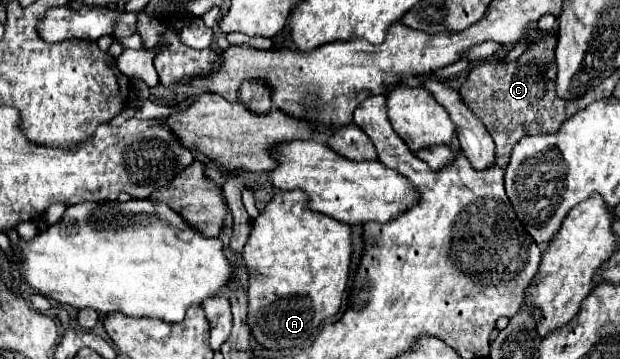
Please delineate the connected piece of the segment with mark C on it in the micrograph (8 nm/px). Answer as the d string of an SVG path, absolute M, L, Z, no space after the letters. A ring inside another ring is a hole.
M543 32L523 52L521 58L513 62L505 62L503 58L491 58L477 68L471 68L467 80L459 90L465 104L483 120L487 132L495 140L495 164L501 168L507 168L511 150L519 142L519 138L527 134L557 132L561 122L573 116L573 112L577 112L569 110L569 100L559 98L555 90L555 44L557 34Z

